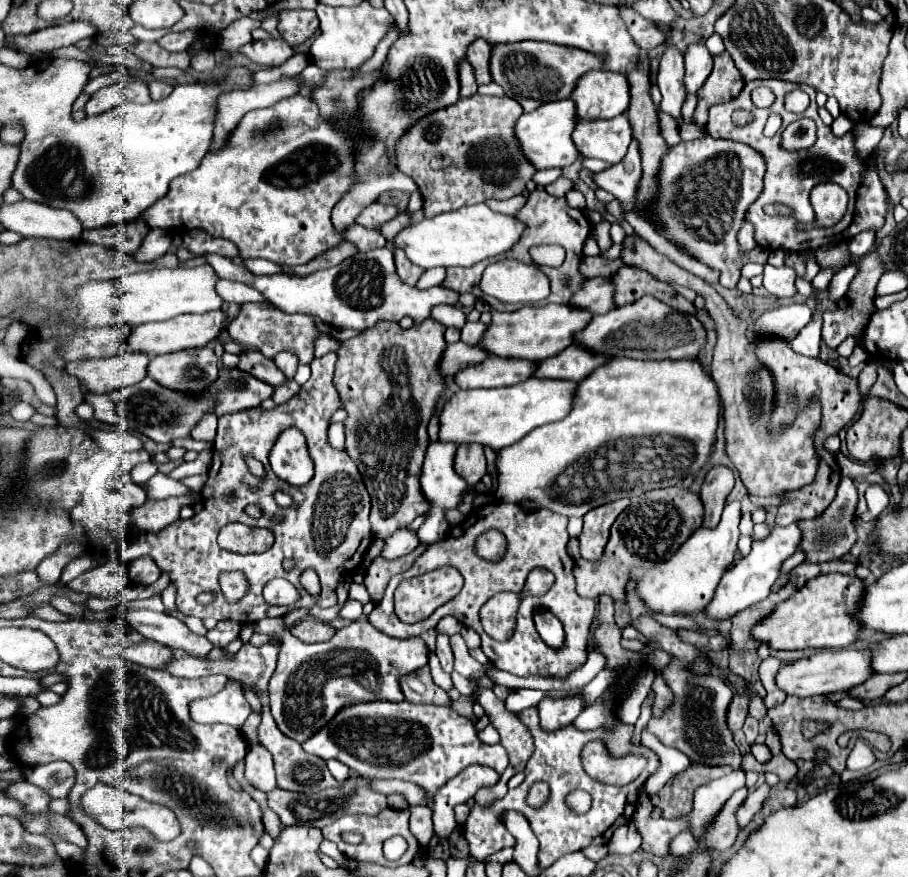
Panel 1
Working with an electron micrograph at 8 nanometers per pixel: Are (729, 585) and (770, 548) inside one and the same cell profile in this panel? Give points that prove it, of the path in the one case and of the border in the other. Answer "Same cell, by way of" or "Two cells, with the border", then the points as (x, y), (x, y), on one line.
Same cell, by way of (754, 568)

